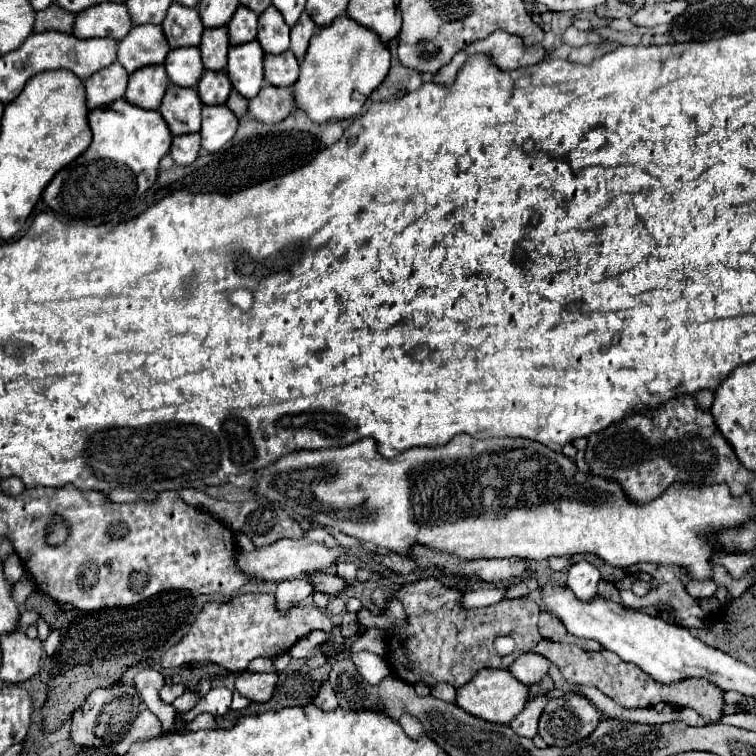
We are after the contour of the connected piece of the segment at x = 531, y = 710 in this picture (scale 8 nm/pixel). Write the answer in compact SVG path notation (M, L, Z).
M546 693L530 699L528 705L524 707L524 711L518 717L514 717L514 721L510 723L512 731L520 737L534 737L538 733L538 719L540 719L548 701L550 701L550 697Z

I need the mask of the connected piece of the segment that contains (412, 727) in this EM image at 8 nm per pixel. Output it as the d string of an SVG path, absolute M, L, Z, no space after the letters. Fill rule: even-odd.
M406 711L400 715L400 719L398 719L398 723L402 725L402 729L406 731L406 735L410 735L410 737L420 737L422 733L424 733L424 729L422 729L422 725L416 721L416 717L412 717L412 715L408 715Z

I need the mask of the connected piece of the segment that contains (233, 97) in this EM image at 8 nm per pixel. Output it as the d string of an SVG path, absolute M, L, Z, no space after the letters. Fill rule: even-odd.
M232 91L230 97L228 97L228 101L226 101L226 105L228 105L228 109L232 109L232 113L240 119L240 117L246 113L246 105L248 105L248 101L246 101L244 97L240 97L240 93Z

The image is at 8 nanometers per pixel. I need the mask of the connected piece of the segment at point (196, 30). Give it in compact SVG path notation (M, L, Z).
M172 3L166 19L162 21L162 29L170 47L186 47L200 43L204 25L196 7L188 9L180 3Z

